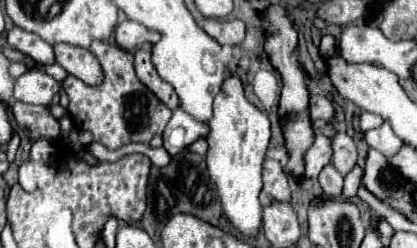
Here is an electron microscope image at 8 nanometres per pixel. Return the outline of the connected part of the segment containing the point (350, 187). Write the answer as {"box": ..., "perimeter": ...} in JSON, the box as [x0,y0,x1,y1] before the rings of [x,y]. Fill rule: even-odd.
{"box":[343,166,361,198],"perimeter":[[[355,166],[347,176],[345,176],[345,188],[343,188],[343,198],[353,198],[361,186],[361,168]]]}

